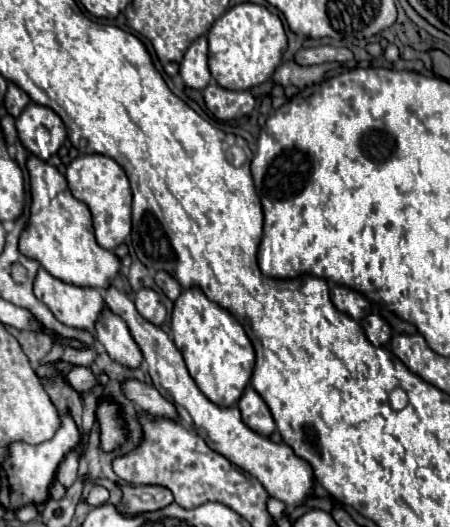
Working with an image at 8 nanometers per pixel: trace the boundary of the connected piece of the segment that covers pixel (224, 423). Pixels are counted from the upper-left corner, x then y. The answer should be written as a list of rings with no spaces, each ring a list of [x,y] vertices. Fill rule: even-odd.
[[[110,284],[104,290],[104,302],[108,304],[108,308],[114,314],[118,314],[128,324],[128,330],[130,330],[132,338],[136,340],[136,344],[140,346],[140,350],[144,354],[144,360],[148,364],[148,372],[152,376],[154,388],[166,400],[170,400],[176,406],[176,410],[178,410],[178,414],[180,414],[180,418],[182,418],[182,422],[186,426],[196,430],[196,434],[202,436],[204,442],[212,450],[220,452],[232,464],[236,464],[238,468],[242,468],[242,470],[250,472],[252,476],[256,476],[260,480],[260,484],[268,490],[268,494],[278,498],[278,500],[282,500],[284,504],[298,506],[302,500],[306,500],[310,496],[314,474],[312,474],[312,468],[310,468],[308,462],[304,462],[298,456],[294,456],[292,448],[288,448],[286,444],[276,444],[270,438],[264,438],[264,436],[256,434],[254,430],[250,430],[246,424],[242,424],[238,406],[220,408],[214,402],[210,402],[200,392],[200,388],[196,386],[194,378],[188,374],[184,358],[178,352],[178,348],[174,346],[174,342],[168,338],[168,334],[162,328],[150,324],[148,320],[144,320],[138,314],[138,310],[134,308],[134,302],[128,298],[128,294],[124,290],[120,290],[114,284]]]

